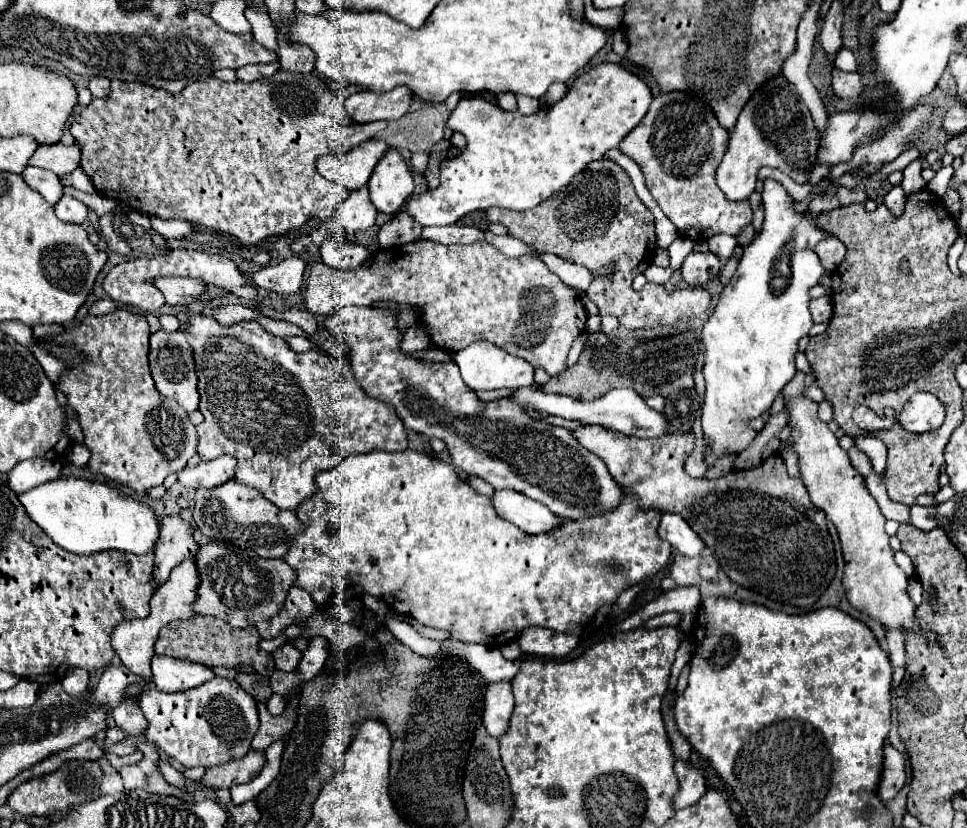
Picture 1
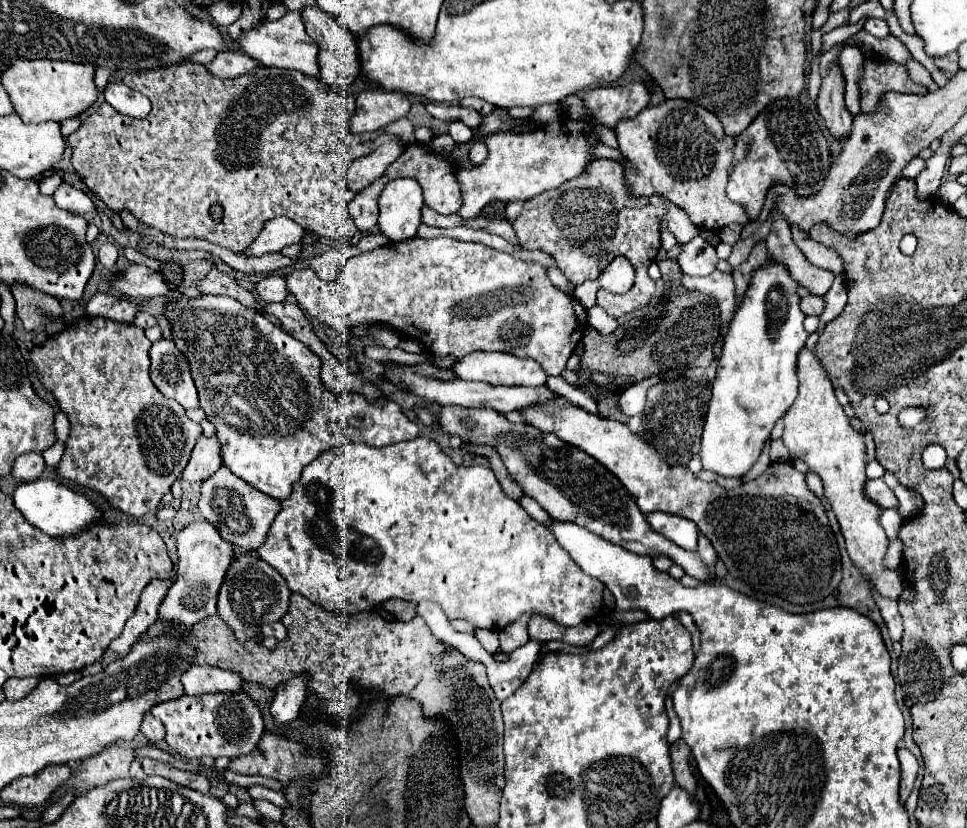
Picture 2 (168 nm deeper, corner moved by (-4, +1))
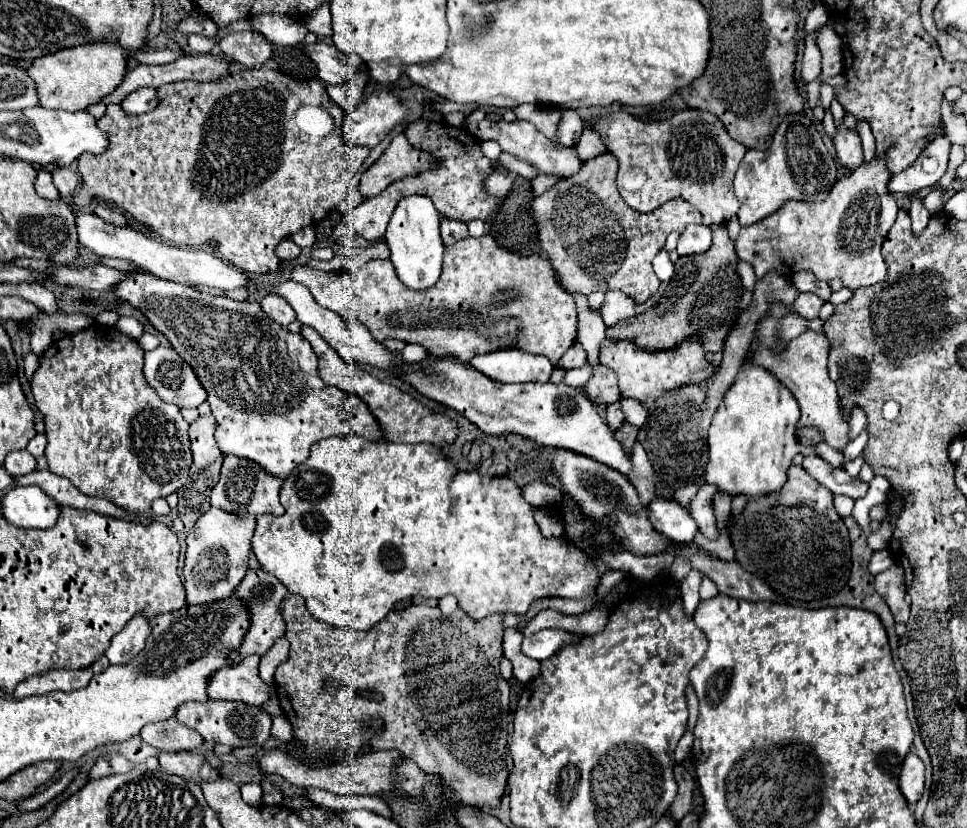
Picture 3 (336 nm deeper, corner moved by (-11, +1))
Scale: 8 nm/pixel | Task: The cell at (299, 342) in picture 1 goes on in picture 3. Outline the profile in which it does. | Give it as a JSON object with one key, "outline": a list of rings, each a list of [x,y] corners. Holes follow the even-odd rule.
{"outline":[[[497,350],[475,356],[471,368],[497,382],[549,382],[553,366],[545,356],[521,350]]]}

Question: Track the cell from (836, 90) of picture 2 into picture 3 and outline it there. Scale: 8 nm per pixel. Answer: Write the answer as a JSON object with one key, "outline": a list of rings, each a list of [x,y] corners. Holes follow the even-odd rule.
{"outline":[[[843,124],[837,126],[833,142],[835,142],[835,150],[837,150],[837,156],[839,156],[843,166],[855,168],[855,166],[861,164],[863,150],[861,150],[861,140],[859,140],[855,130],[849,130]]]}

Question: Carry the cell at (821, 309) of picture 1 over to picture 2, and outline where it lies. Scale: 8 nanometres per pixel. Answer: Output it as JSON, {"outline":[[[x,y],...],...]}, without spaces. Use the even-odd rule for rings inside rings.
{"outline":[[[806,296],[800,300],[800,310],[806,316],[820,316],[824,310],[824,300],[820,296]]]}

